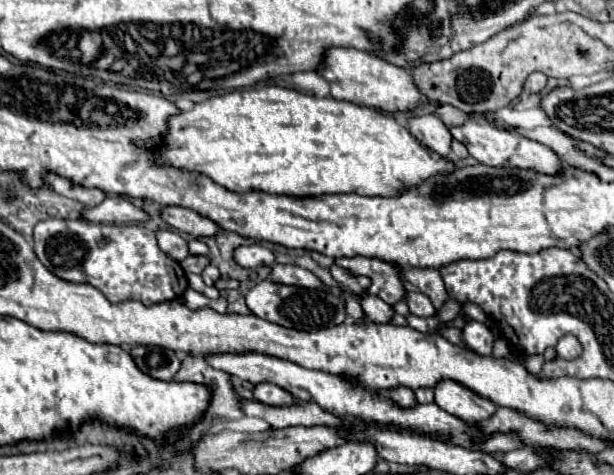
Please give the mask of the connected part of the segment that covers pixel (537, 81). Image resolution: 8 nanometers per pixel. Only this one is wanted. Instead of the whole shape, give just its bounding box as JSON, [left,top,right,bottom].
[525,73,547,95]

